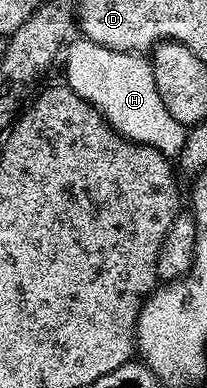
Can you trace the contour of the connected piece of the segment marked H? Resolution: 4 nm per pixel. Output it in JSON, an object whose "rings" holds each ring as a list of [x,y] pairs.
{"rings":[[[74,39],[65,46],[64,61],[65,57],[65,84],[76,91],[80,99],[99,109],[102,118],[120,136],[138,145],[151,145],[168,158],[179,156],[185,145],[187,128],[177,123],[169,114],[168,107],[164,106],[160,91],[156,88],[152,67],[143,54],[112,51],[108,47],[100,47],[100,43]]]}

